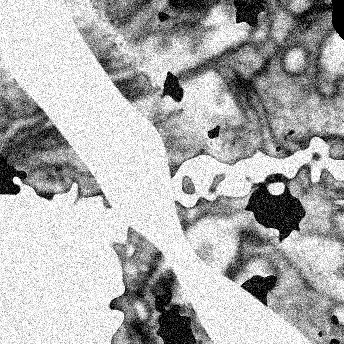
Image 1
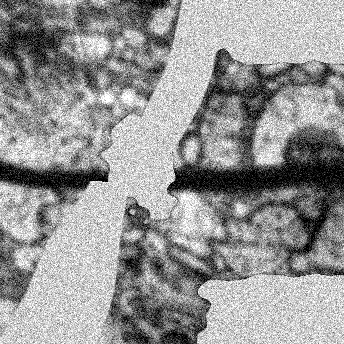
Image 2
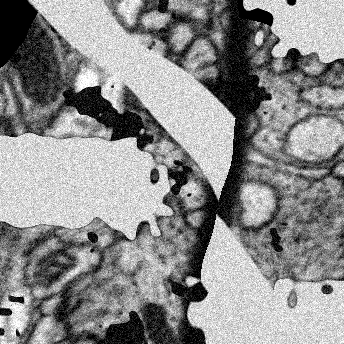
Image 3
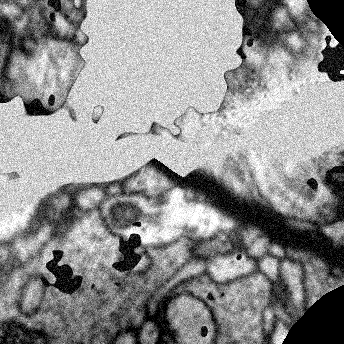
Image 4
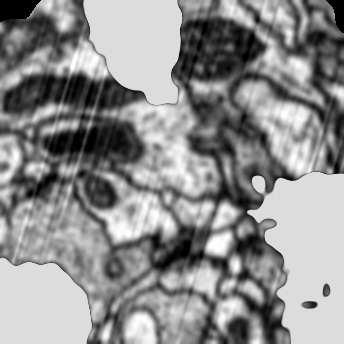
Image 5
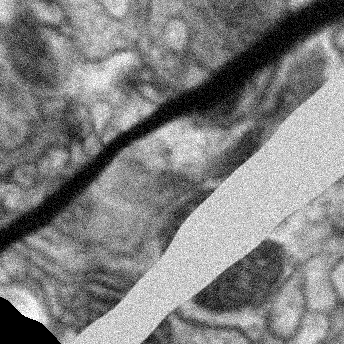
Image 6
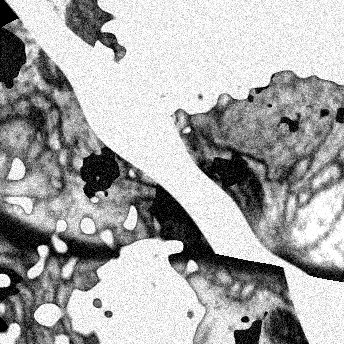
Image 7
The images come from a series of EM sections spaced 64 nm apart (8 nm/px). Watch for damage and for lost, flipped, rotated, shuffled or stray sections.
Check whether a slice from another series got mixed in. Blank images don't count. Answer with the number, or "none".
2

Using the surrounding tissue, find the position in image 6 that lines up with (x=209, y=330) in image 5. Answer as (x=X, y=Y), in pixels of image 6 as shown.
(x=53, y=30)

